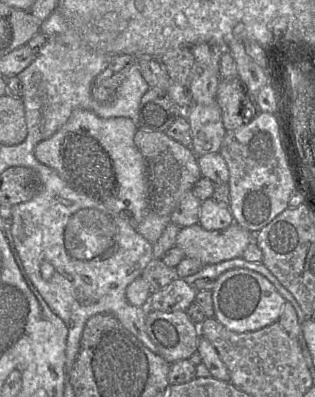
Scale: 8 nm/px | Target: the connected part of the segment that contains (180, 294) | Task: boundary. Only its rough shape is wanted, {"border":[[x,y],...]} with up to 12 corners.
{"border":[[177,278],[150,296],[147,309],[186,311],[197,290]]}

